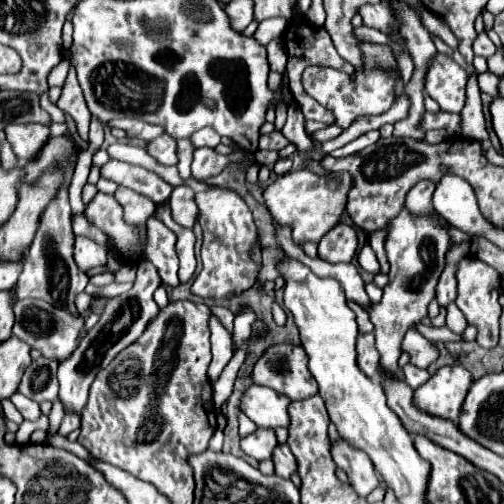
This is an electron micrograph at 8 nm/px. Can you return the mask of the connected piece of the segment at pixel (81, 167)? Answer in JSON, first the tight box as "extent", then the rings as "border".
{"extent":[68,148,94,212],"border":[[[86,148],[86,150],[80,152],[80,158],[76,162],[74,176],[72,176],[72,182],[70,182],[70,188],[68,188],[72,212],[84,212],[82,188],[86,186],[86,180],[88,180],[88,172],[90,172],[90,166],[92,166],[92,156],[94,156],[94,150]]]}

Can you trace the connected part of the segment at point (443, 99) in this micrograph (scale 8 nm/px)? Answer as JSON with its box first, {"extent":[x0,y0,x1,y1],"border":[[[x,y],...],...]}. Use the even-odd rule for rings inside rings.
{"extent":[426,54,466,112],"border":[[[436,54],[436,64],[426,80],[426,94],[430,94],[444,112],[462,112],[466,80],[466,72],[452,58]]]}

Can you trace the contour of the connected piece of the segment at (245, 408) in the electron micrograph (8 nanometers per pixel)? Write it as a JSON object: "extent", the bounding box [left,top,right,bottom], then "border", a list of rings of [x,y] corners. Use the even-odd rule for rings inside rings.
{"extent":[242,384,290,428],"border":[[[252,384],[242,396],[242,412],[260,428],[288,428],[290,402],[272,388]]]}

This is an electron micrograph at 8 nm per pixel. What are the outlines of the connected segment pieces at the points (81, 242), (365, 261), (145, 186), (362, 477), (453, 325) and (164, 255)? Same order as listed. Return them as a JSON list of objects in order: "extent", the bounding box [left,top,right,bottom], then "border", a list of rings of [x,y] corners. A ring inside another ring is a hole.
[{"extent":[74,236,106,272],"border":[[[74,236],[74,262],[86,272],[106,262],[106,248],[86,236]]]},{"extent":[358,244,380,274],"border":[[[368,244],[358,252],[358,262],[360,262],[360,266],[362,266],[364,270],[368,270],[368,272],[372,272],[372,274],[378,274],[378,270],[380,270],[380,264],[378,264],[378,260],[376,260],[376,254],[372,252],[372,248],[370,248]]]},{"extent":[100,160,174,204],"border":[[[110,160],[108,164],[104,164],[100,168],[100,176],[116,182],[118,186],[126,186],[126,188],[132,188],[134,192],[148,196],[154,204],[164,202],[174,190],[158,174],[154,174],[142,166],[132,166],[132,164],[118,162],[118,160]]]},{"extent":[332,440,380,498],"border":[[[346,440],[332,444],[332,458],[336,466],[348,474],[348,480],[358,496],[366,498],[374,488],[378,488],[380,478],[374,470],[374,464],[368,460],[364,452],[348,446]]]},{"extent":[446,302,466,334],"border":[[[450,302],[446,306],[448,310],[448,316],[446,316],[446,326],[454,332],[454,334],[462,334],[464,328],[466,328],[466,320],[464,320],[464,314],[460,312],[460,308],[456,306],[456,302]]]},{"extent":[148,214,179,285],"border":[[[152,214],[148,218],[148,258],[160,268],[162,283],[179,285],[179,258],[175,249],[177,237],[166,224]]]}]

